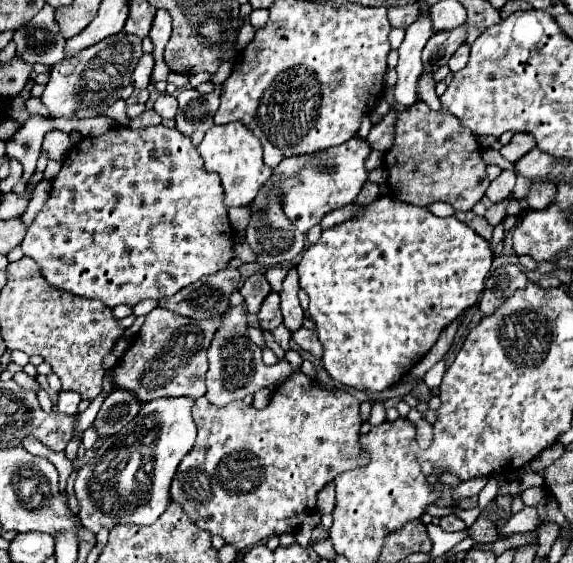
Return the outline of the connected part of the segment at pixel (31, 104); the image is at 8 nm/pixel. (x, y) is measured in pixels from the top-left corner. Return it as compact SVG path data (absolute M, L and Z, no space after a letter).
M31 96L26 102L26 109L29 111L30 114L38 114L42 117L48 118L49 113L47 108L42 104L40 98L36 98Z

